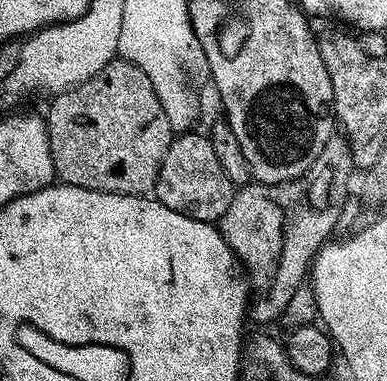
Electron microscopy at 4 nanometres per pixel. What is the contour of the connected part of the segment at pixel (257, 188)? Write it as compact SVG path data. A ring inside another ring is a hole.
M334 137L326 141L326 149L318 153L314 165L304 175L291 179L289 183L257 183L249 181L235 192L230 207L219 219L218 226L226 245L240 260L248 276L250 288L250 319L256 323L272 323L280 314L287 312L291 301L297 298L300 282L305 282L312 260L320 248L329 242L332 230L344 211L348 199L348 174L353 174L352 153L343 138Z

